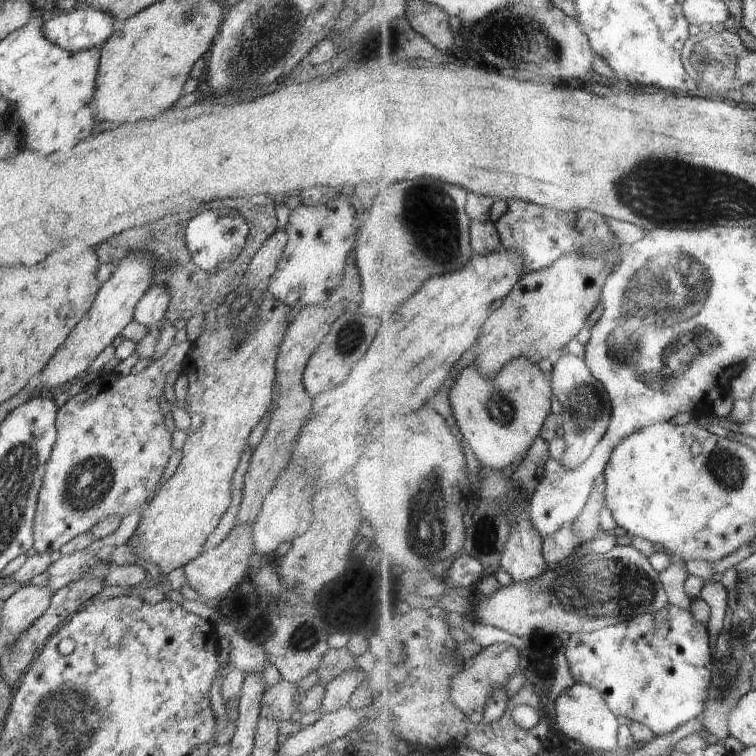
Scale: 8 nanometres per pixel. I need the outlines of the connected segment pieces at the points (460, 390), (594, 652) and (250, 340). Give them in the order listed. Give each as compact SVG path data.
M516 358L502 368L494 378L486 380L478 370L468 368L460 376L452 402L468 444L490 470L504 470L518 460L524 460L536 438L542 436L544 424L552 414L552 380L530 358Z
M672 603L669 604L664 610L657 613L646 613L628 617L624 622L615 624L614 626L607 626L593 633L574 633L569 636L567 643L566 656L570 662L570 668L573 678L576 683L582 680L582 684L588 684L592 688L598 688L602 692L602 696L606 698L608 706L614 710L614 714L617 716L624 716L622 720L628 721L630 718L636 720L636 723L642 723L650 726L656 736L664 736L664 734L670 734L670 732L676 732L678 728L682 728L684 724L688 724L690 720L694 720L696 716L700 716L703 712L706 712L706 704L710 702L710 688L714 686L712 684L712 642L710 642L710 633L708 632L709 625L700 622L694 618L691 610L686 610L682 607L676 606Z
M266 290L259 298L250 298L238 312L224 304L205 314L201 334L192 342L190 352L181 362L181 370L188 381L186 412L191 418L182 450L183 458L174 475L162 484L158 494L150 500L150 504L141 514L132 544L138 562L152 562L161 572L170 574L176 568L184 568L203 553L209 534L214 532L222 514L230 506L234 490L232 479L249 444L250 433L258 426L272 404L275 360L290 324L290 310L290 306L276 300L270 290Z

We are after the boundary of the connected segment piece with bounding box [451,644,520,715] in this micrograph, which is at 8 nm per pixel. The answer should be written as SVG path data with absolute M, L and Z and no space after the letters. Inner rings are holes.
M494 644L494 646L486 648L474 660L472 666L462 668L461 674L458 674L457 678L454 678L454 686L451 690L454 704L466 714L471 715L474 712L484 713L486 704L492 700L494 692L498 688L505 688L508 678L518 668L518 660L520 660L520 652L518 652L516 646L510 646L510 650L508 650L508 644Z

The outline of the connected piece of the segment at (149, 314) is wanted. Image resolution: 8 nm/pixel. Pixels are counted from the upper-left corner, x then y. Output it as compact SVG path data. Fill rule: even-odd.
M152 283L142 295L134 311L134 321L151 327L165 318L170 304L170 294L164 284Z

